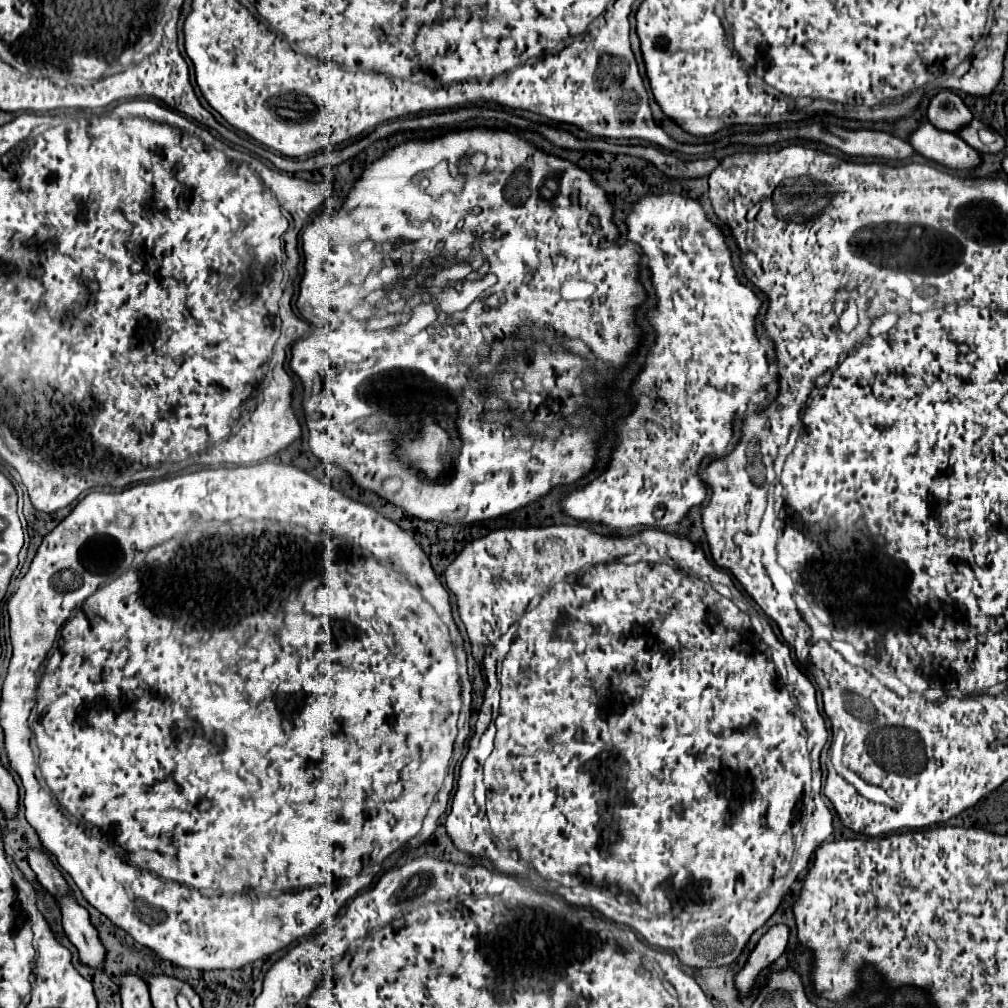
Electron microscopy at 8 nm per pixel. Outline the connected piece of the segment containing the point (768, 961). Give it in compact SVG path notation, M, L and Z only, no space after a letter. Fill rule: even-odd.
M775 924L761 936L761 940L757 942L755 950L751 952L745 968L735 978L735 984L739 986L743 996L755 984L755 976L761 970L765 970L767 966L771 966L773 960L777 960L783 954L787 940L789 940L789 926L787 924Z

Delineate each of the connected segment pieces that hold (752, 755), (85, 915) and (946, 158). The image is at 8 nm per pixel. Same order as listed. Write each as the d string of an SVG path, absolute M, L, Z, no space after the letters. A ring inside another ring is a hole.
M549 526L549 528L503 528L503 530L495 530L495 532L491 532L489 536L477 538L477 540L473 540L471 544L467 544L467 546L459 552L459 556L457 556L457 558L447 566L447 570L445 570L445 584L447 584L447 588L455 594L459 618L461 618L463 624L465 624L465 630L467 630L467 636L469 636L469 640L471 640L473 656L475 656L475 658L485 658L485 653L490 654L493 652L494 647L491 645L487 646L487 644L495 644L497 638L499 638L501 634L507 632L507 628L511 626L511 622L519 622L517 636L515 636L515 640L511 642L511 648L509 648L509 652L507 652L505 660L503 660L503 668L501 668L501 674L499 674L501 692L499 692L499 687L494 690L490 690L491 688L487 687L487 690L484 693L483 704L477 714L475 734L473 734L471 740L469 740L469 750L467 750L467 756L465 756L465 760L463 760L463 764L461 764L459 782L457 782L457 792L455 792L453 804L451 804L451 814L449 814L447 820L445 820L445 828L447 828L447 834L451 836L453 844L455 844L459 850L465 850L465 852L469 852L469 854L473 854L473 856L489 858L489 860L495 864L495 868L501 870L501 872L527 876L531 870L529 870L527 866L523 866L523 862L527 862L527 858L531 858L531 860L533 860L533 866L535 866L535 862L539 862L539 866L551 866L551 870L559 870L559 874L571 874L571 884L567 884L567 882L549 882L551 888L555 888L555 892L561 894L569 904L575 904L575 906L591 906L591 908L599 910L601 914L605 914L609 920L615 920L617 924L631 926L631 928L637 930L651 946L659 946L659 948L665 948L665 950L675 950L679 962L685 964L685 966L691 966L691 968L707 968L707 966L725 966L725 964L731 964L731 962L741 954L741 950L743 950L745 944L749 942L751 934L753 934L759 926L763 926L763 924L769 920L769 916L777 910L777 906L781 904L781 898L785 896L785 892L789 890L789 886L795 882L795 878L799 876L799 872L805 870L805 868L809 866L809 860L811 860L815 848L817 848L819 844L823 844L823 842L829 838L829 834L833 832L831 812L829 812L829 816L827 816L825 806L821 806L821 808L815 810L815 814L813 814L814 806L821 804L822 772L820 766L820 754L821 748L823 748L825 742L827 742L827 728L825 728L823 716L821 716L819 710L817 710L815 688L813 688L813 684L809 682L809 678L807 678L805 674L801 674L801 670L799 670L799 668L795 666L795 662L791 660L789 648L783 646L783 644L779 644L777 650L779 650L779 652L783 654L783 658L785 658L787 680L789 680L789 684L795 688L793 694L795 694L797 704L799 704L799 710L801 710L801 718L799 718L799 716L795 714L795 702L793 702L791 694L787 692L785 684L779 682L779 674L777 674L777 668L775 668L775 664L773 664L773 660L771 660L771 650L769 650L769 646L767 646L767 644L753 632L753 628L751 628L751 616L745 614L745 612L741 612L741 610L733 604L733 600L723 598L717 590L711 588L711 584L703 582L703 580L707 578L707 574L703 574L703 570L699 572L703 560L707 562L705 554L701 556L701 548L693 546L689 540L679 540L679 538L675 538L675 536L671 536L671 534L665 534L665 532L661 532L661 530L655 530L655 528L653 528L653 530L645 530L645 532L637 534L637 536L629 536L629 538L613 538L613 536L593 534L593 532L589 532L585 526ZM673 560L675 560L677 564L681 564L681 568L683 568L685 572L679 570L679 568L673 568L673 566L675 566ZM535 596L541 596L539 606L535 606L533 610L527 610L531 598L535 598ZM715 766L719 766L719 784L721 784L721 788L719 788L717 784L711 784L711 782L713 782L711 778L715 778ZM725 792L733 792L733 798L735 798L735 800L731 800L731 802L739 802L741 806L737 806L737 808L741 808L741 810L735 810L735 812L733 812L735 806L729 804L729 800L725 798Z
M67 892L63 898L57 898L57 904L63 916L63 930L79 950L81 962L93 968L103 968L105 948L99 942L97 930L89 922L89 912L77 904L73 892Z
M923 120L909 136L909 144L919 152L921 156L939 162L947 168L965 170L981 164L979 152L967 146L957 134L939 130L931 122Z

